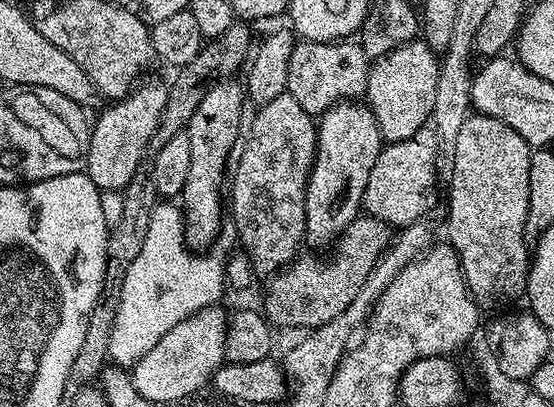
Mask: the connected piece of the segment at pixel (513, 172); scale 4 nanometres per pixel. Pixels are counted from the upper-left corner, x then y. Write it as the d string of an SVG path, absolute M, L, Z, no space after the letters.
M468 114L451 152L447 241L458 254L470 296L478 304L503 305L526 292L531 251L524 233L529 209L532 148L500 120Z

